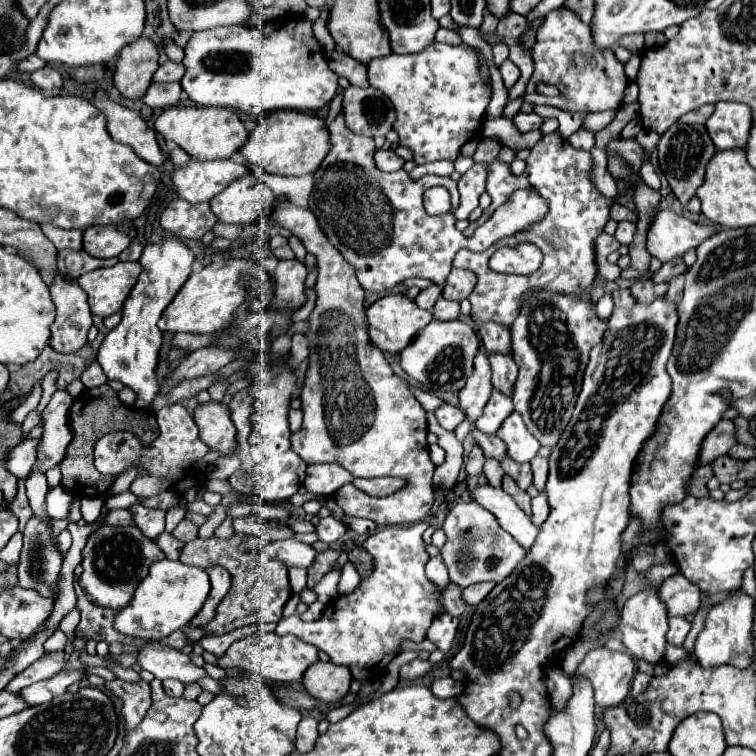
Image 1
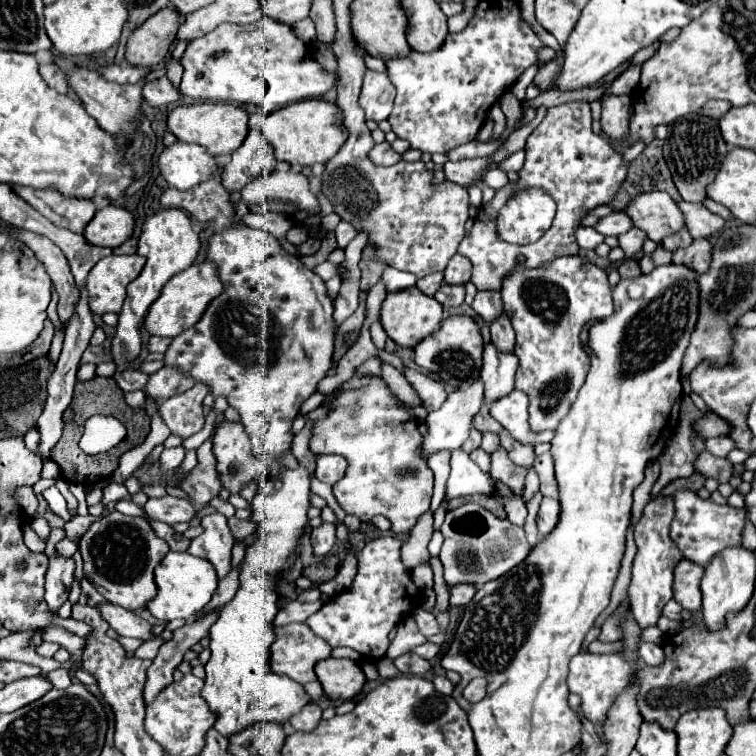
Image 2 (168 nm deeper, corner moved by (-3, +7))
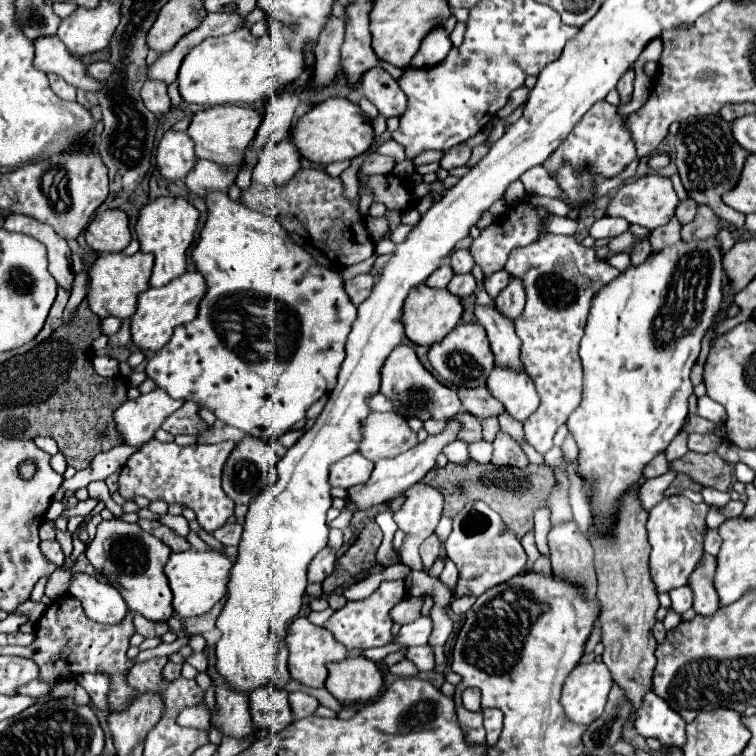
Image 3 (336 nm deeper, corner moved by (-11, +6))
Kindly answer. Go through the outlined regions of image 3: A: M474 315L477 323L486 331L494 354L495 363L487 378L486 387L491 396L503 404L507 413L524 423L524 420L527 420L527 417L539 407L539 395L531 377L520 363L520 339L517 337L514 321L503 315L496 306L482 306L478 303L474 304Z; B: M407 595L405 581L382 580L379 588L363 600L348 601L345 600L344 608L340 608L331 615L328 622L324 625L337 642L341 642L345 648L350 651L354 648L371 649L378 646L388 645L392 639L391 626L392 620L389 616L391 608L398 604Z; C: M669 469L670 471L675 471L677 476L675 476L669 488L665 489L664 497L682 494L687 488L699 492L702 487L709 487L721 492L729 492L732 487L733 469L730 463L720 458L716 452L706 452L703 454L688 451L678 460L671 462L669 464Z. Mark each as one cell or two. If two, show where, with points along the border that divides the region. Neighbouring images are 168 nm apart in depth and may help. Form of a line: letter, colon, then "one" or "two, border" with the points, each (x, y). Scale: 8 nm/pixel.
A: two, border (494, 365), (508, 366), (521, 368)
B: one
C: two, border (677, 474), (685, 474), (701, 487)

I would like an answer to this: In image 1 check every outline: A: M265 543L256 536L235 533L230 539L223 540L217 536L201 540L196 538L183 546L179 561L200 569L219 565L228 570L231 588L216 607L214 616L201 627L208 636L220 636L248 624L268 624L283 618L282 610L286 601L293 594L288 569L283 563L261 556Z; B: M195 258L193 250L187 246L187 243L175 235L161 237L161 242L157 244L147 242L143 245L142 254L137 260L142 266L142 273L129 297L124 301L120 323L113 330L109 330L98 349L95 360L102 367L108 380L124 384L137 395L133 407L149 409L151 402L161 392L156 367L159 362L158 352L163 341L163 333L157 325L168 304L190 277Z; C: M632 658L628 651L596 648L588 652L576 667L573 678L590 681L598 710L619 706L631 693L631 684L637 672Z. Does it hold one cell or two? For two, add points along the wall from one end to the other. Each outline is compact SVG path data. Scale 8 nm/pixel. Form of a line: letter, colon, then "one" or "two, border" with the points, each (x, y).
A: one
B: one
C: one

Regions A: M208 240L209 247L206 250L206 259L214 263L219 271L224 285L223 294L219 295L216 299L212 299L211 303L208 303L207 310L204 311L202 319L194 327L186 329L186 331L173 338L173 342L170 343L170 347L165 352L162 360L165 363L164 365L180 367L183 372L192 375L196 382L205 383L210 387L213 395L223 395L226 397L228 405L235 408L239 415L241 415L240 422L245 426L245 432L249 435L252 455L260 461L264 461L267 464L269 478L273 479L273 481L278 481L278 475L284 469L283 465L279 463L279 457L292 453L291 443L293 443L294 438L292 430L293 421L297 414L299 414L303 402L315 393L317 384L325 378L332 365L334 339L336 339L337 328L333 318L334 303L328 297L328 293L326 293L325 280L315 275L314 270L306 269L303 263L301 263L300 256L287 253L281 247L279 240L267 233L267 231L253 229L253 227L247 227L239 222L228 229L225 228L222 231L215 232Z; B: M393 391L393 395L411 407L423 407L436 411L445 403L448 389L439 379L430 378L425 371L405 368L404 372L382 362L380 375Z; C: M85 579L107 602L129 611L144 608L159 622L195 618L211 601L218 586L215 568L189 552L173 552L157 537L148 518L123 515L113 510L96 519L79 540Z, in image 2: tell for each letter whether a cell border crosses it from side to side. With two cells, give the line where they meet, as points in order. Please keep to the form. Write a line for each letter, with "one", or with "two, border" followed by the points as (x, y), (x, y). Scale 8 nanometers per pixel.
A: one
B: two, border (404, 372), (403, 376), (416, 391), (422, 404)
C: two, border (170, 550), (153, 569), (155, 594), (144, 604), (144, 607)

